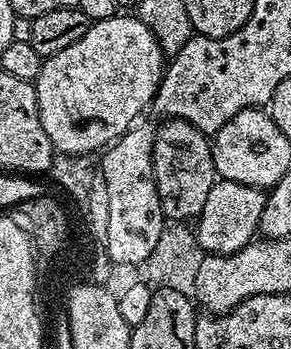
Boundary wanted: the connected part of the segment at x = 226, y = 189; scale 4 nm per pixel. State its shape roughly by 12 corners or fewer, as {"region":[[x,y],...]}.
{"region":[[218,179],[197,247],[226,256],[258,235],[264,188]]}

